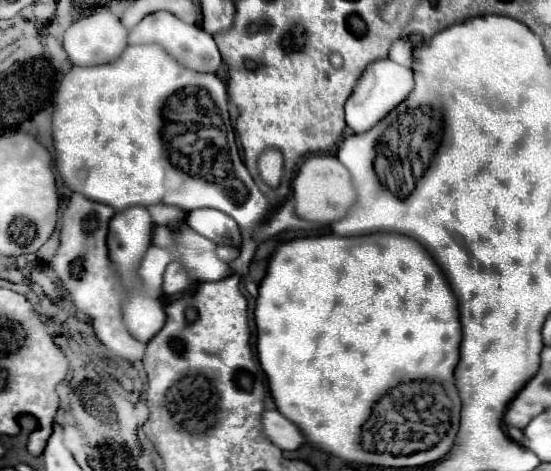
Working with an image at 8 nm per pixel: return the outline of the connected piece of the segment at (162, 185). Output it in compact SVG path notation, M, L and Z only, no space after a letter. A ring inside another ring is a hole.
M143 44L143 46L127 46L123 54L103 66L89 66L89 68L79 68L73 66L63 80L57 86L55 92L55 112L53 112L53 148L55 148L55 168L65 182L65 186L71 192L77 192L93 202L101 202L111 206L115 212L121 212L129 206L151 206L151 204L171 204L179 206L185 212L191 212L195 208L215 208L231 218L237 220L241 230L251 230L255 224L259 224L269 212L273 212L277 206L269 202L265 194L255 186L249 170L241 162L237 150L233 152L235 156L235 166L233 166L233 176L227 176L221 184L217 182L207 182L203 178L193 178L187 176L179 170L175 170L169 160L163 154L163 142L159 136L161 128L161 106L163 102L179 88L185 86L199 86L205 88L213 102L221 108L223 118L229 118L227 114L227 90L225 84L215 76L215 74L197 74L191 70L185 70L179 66L161 46L153 44Z

